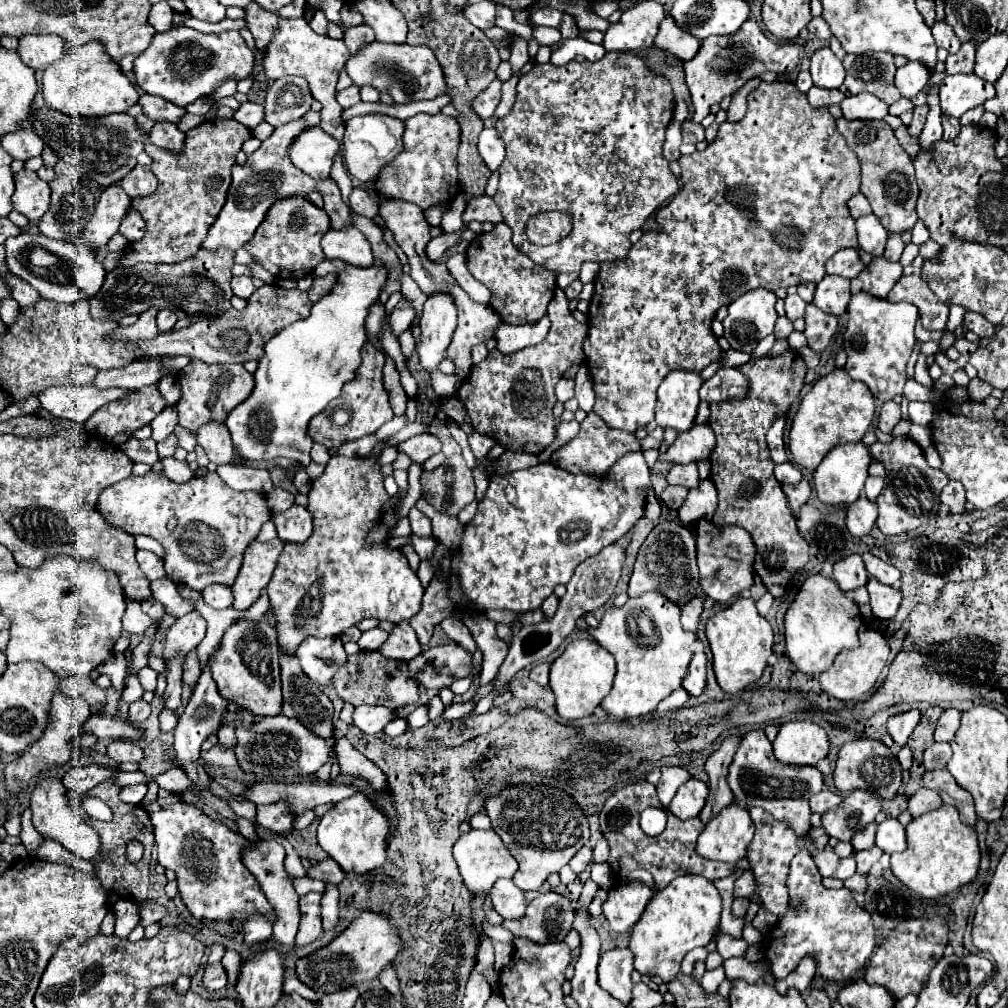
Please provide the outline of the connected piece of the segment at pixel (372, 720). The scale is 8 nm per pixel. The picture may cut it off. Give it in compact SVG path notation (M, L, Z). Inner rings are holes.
M360 705L360 709L354 709L354 723L366 735L380 733L392 719L396 719L396 713L382 705Z

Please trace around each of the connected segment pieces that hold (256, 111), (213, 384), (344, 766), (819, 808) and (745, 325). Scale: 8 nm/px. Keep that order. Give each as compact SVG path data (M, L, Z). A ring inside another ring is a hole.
M246 101L246 103L242 103L242 105L240 105L240 109L234 113L234 119L236 119L238 123L246 125L248 129L252 129L252 127L256 127L258 123L262 123L262 121L264 121L262 105Z
M194 359L192 363L188 363L180 373L178 373L178 381L182 385L182 397L180 401L174 405L174 409L178 411L178 423L196 433L198 427L202 427L204 423L210 421L226 421L228 413L240 403L244 401L244 397L248 397L248 393L254 387L254 377L252 373L248 373L242 365L208 365L204 361Z
M334 727L334 733L332 733L332 751L338 759L338 765L342 769L342 773L346 775L354 775L354 777L360 777L360 779L366 779L376 791L382 791L386 789L386 775L382 773L380 767L376 767L372 761L368 761L360 751L356 751L348 739L344 739L340 735L340 731Z
M824 789L822 793L816 793L816 795L810 797L810 809L812 809L814 813L822 815L822 813L826 813L828 809L834 809L840 801L842 801L840 795L832 793L830 789Z
M766 289L748 291L748 293L740 295L736 301L732 301L728 305L726 319L722 321L722 325L724 325L724 337L728 339L730 347L736 349L736 351L752 353L752 349L756 347L756 343L762 337L766 337L766 335L770 335L774 331L774 323L778 319L778 313L776 313L774 305L776 305L776 295L772 291L766 291Z

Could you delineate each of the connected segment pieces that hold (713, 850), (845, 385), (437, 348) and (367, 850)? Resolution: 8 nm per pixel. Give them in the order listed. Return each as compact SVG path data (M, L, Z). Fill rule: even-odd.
M730 805L700 833L696 841L696 853L704 859L736 863L746 857L752 835L754 825L748 817L748 811L738 805Z
M834 369L826 377L820 377L814 387L804 395L800 409L792 419L792 429L788 435L788 449L800 469L814 471L824 455L836 447L850 441L860 441L874 419L874 397L862 381L854 381L844 369Z
M448 293L428 297L420 317L420 343L416 343L420 367L426 373L436 371L438 365L444 361L454 329L456 305L452 297L448 297Z
M356 793L350 799L336 803L318 825L318 843L344 873L368 873L386 861L386 839L390 835L390 819L366 795Z

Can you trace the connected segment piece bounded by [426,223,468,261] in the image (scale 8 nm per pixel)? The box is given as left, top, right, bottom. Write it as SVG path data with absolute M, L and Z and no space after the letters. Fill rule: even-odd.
M464 223L456 233L448 233L448 235L440 235L440 237L432 239L432 241L428 243L428 247L426 247L428 257L434 259L434 261L436 261L436 259L442 259L444 251L446 251L448 247L452 247L452 245L458 241L458 237L460 237L466 229L468 229L468 223Z

